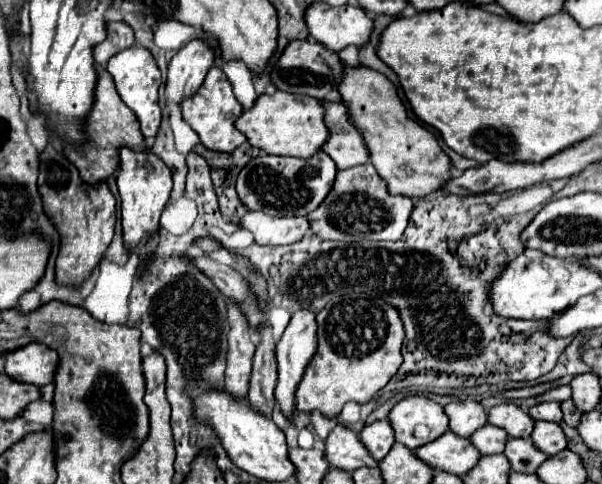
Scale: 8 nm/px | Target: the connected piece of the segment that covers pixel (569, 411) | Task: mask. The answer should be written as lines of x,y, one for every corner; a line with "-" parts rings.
567,399
567,401
563,401
561,403
561,411
563,411
563,421
567,423
567,425
571,425
571,427
575,427
577,423
579,423
579,419
581,419
581,411
577,411
575,407
573,407
573,403
571,403
571,399

